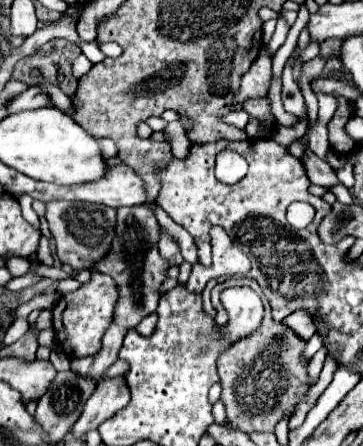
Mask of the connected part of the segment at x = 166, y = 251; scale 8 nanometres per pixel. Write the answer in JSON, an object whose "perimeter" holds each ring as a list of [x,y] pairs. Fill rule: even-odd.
{"perimeter":[[[162,231],[162,239],[160,239],[160,255],[168,261],[168,265],[180,265],[184,261],[176,241],[170,235],[166,235],[164,231]]]}

